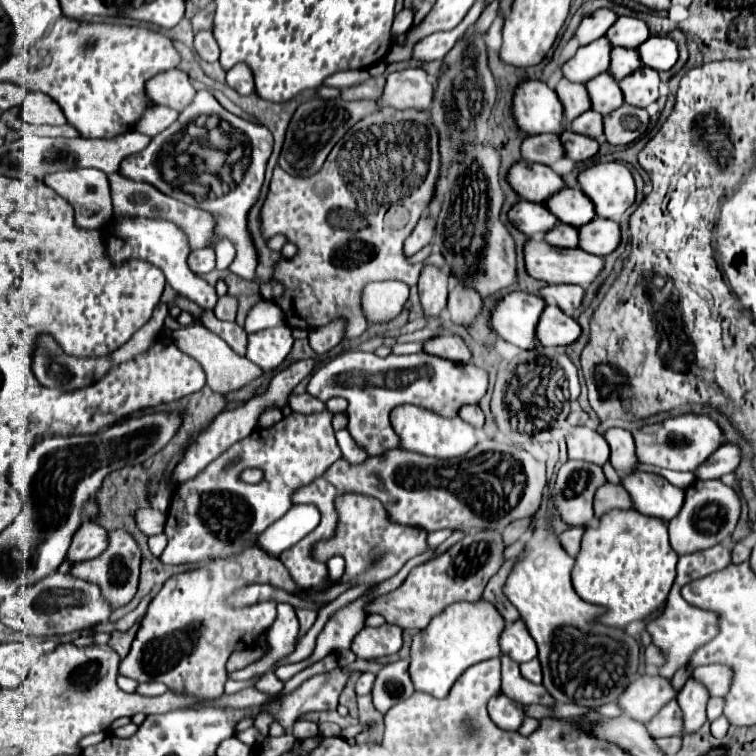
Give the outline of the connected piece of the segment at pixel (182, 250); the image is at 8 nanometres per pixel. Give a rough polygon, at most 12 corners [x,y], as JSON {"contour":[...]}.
{"contour":[[163,219],[107,223],[115,263],[149,261],[167,283],[203,309],[215,287],[187,267],[189,245]]}

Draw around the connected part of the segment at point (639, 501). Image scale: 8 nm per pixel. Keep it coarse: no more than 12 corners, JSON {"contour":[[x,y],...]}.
{"contour":[[655,473],[621,477],[633,509],[671,521],[685,499]]}

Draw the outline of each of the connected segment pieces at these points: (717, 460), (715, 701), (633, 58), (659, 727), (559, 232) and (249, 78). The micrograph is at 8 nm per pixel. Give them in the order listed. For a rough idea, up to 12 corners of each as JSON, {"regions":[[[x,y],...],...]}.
{"regions":[[[721,445],[695,471],[699,479],[719,479],[741,463],[741,447]],[[713,697],[707,705],[707,719],[723,715],[723,697]],[[613,49],[609,73],[615,81],[641,67],[639,53]],[[667,703],[645,723],[653,737],[681,733],[681,707]],[[557,223],[545,233],[555,247],[577,247],[577,229]],[[245,63],[227,71],[227,85],[241,95],[255,91],[253,73]]]}

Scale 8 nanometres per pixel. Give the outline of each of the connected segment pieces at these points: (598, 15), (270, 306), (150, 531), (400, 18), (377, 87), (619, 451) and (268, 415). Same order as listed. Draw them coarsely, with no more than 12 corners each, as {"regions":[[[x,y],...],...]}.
{"regions":[[[597,9],[575,31],[579,45],[603,37],[617,15]],[[261,299],[245,319],[245,333],[283,325],[273,301]],[[139,509],[137,525],[145,535],[163,533],[163,513]],[[413,11],[395,15],[391,33],[405,33],[413,25]],[[371,77],[355,87],[343,89],[341,99],[377,99],[385,79]],[[611,427],[605,439],[619,475],[635,465],[635,445],[629,431]],[[267,407],[259,415],[259,427],[271,427],[283,419],[281,409]]]}

